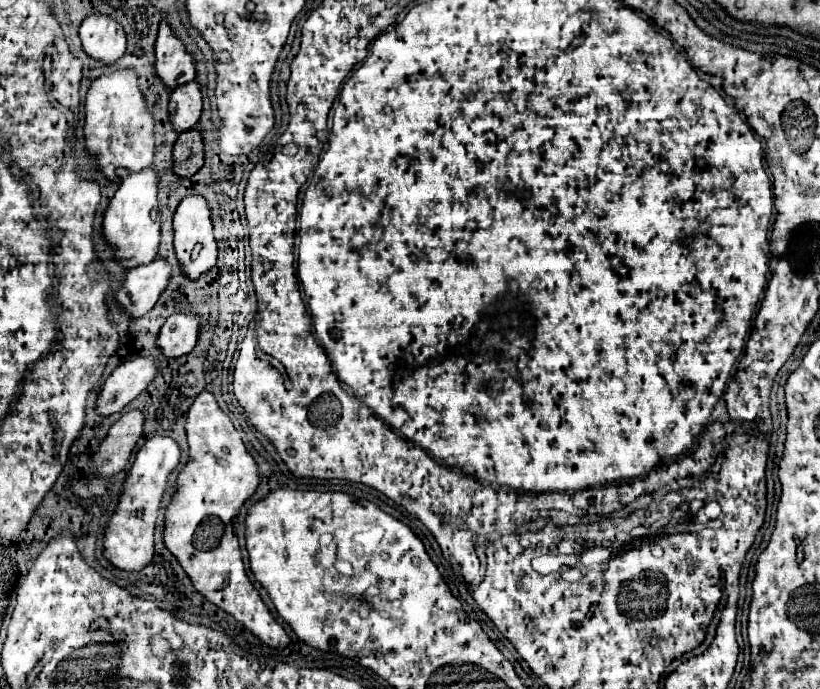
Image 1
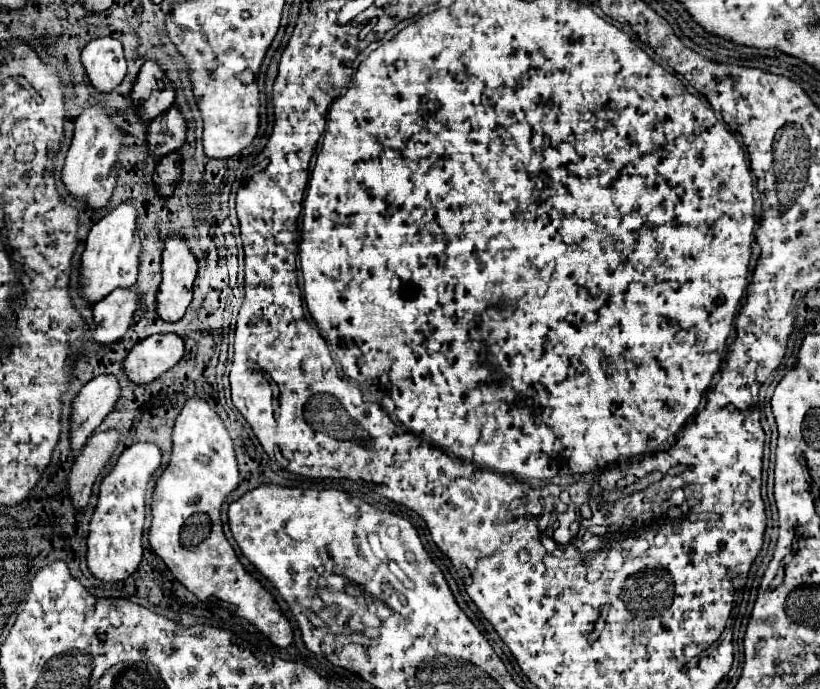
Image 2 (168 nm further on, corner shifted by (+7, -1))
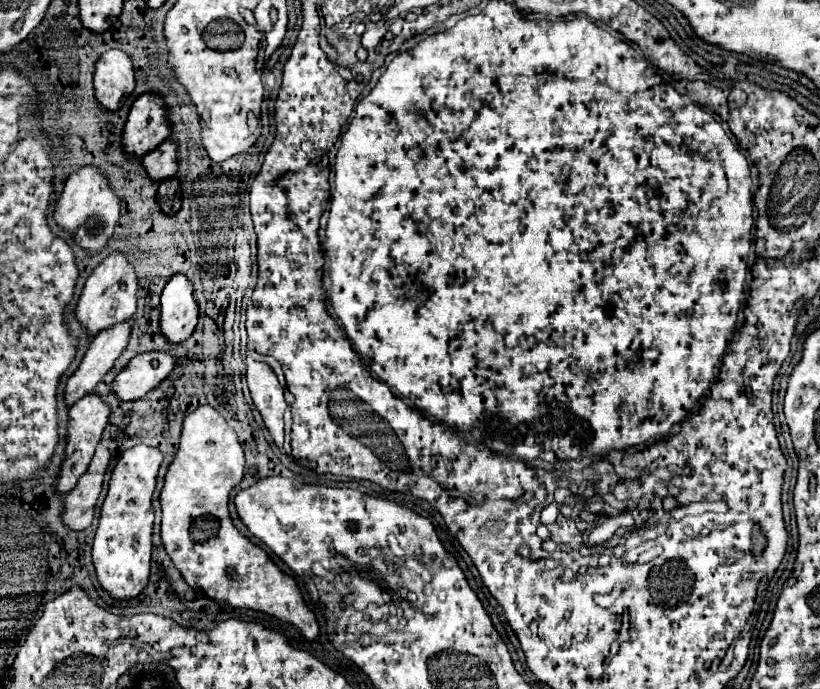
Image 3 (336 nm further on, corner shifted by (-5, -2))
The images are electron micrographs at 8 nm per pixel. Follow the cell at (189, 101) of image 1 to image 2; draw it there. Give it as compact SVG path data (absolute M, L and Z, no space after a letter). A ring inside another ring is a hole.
M176 106L164 112L160 118L154 118L146 128L148 150L154 158L164 158L180 150L186 138L186 122Z

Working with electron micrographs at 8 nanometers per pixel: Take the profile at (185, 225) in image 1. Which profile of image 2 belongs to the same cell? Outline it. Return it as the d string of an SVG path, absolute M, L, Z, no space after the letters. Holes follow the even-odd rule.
M180 234L166 240L162 254L162 282L156 294L156 312L166 322L178 322L192 300L198 262Z

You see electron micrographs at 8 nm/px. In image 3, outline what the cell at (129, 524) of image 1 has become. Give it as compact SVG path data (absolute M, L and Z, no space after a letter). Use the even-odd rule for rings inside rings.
M134 445L132 449L120 455L112 477L110 489L102 503L100 523L96 529L92 559L100 585L114 599L132 599L148 583L150 575L150 557L152 557L152 493L156 487L156 475L162 465L164 455L150 445Z

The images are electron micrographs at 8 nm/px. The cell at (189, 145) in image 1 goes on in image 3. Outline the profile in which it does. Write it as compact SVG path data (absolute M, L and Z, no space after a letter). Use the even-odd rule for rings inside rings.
M176 177L172 179L164 179L164 183L158 185L158 203L160 209L166 215L174 215L178 213L180 205L182 205L182 197L180 197L180 181Z

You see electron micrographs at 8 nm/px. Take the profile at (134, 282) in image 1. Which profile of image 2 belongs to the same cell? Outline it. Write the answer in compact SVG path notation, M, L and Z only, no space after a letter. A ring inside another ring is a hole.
M134 288L114 290L104 300L100 300L92 308L96 324L92 340L98 346L108 346L120 340L132 324L136 306L138 306L138 294L134 292Z

